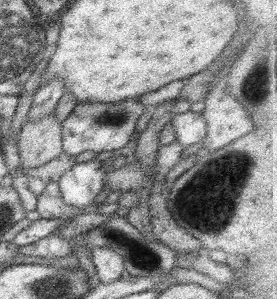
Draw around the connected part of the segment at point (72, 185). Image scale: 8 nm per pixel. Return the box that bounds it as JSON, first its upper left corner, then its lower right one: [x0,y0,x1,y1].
[58,158,109,208]

